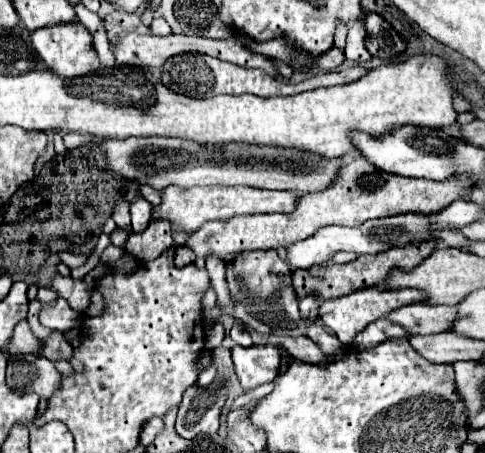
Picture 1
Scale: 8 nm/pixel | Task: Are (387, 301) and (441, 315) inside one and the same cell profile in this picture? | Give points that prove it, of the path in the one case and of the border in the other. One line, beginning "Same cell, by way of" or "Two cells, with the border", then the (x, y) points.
Two cells, with the border (385, 317), (386, 314), (390, 314), (390, 312), (396, 311), (397, 309), (406, 306), (411, 306), (414, 304), (421, 304), (424, 302)

